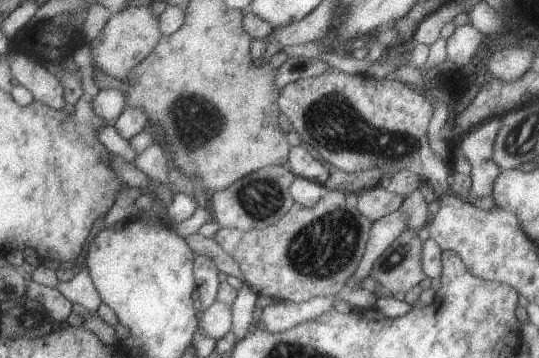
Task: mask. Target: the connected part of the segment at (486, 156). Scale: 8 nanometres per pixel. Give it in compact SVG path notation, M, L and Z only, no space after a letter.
M499 116L490 118L482 124L479 124L476 128L473 128L467 135L463 135L463 139L461 139L461 143L459 143L457 148L461 155L467 159L471 167L470 188L468 197L465 198L465 201L470 204L477 198L489 197L492 194L492 185L501 171L492 158L494 139L501 124L502 122Z

